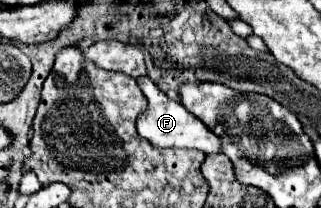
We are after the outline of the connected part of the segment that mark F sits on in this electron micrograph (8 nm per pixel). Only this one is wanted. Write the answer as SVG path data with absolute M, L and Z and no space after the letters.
M140 77L136 79L138 87L142 89L148 105L144 109L142 115L138 115L138 133L150 141L154 147L190 147L190 149L198 149L202 153L220 153L220 139L216 135L212 135L212 131L208 131L208 127L204 127L204 123L200 123L200 119L196 119L190 111L186 111L178 101L172 101L166 93L162 93L150 77Z

